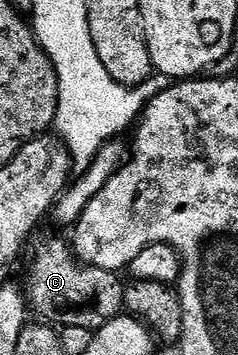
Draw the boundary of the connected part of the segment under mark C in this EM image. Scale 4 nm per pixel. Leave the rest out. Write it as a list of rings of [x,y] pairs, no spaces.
[[[48,239],[38,244],[32,255],[32,264],[28,267],[26,298],[31,310],[40,314],[37,316],[55,321],[60,327],[78,325],[95,329],[106,325],[124,311],[126,283],[120,278],[117,272],[89,267],[87,263],[80,262],[76,252],[65,240],[63,243],[60,239]]]

